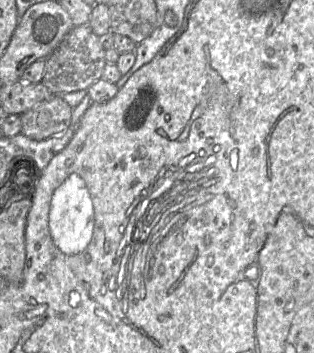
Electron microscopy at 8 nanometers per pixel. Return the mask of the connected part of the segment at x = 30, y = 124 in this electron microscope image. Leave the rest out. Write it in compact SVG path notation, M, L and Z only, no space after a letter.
M50 96L20 115L21 133L33 140L45 140L71 127L71 116L72 107L62 96Z

